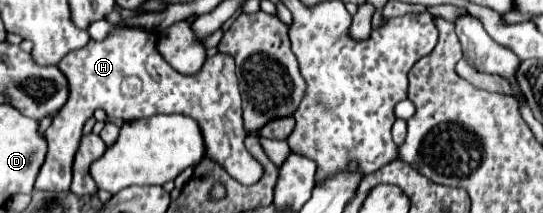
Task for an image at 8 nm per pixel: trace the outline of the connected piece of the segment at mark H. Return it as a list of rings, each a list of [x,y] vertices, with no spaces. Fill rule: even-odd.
[[[118,23],[106,39],[94,41],[88,45],[70,51],[60,63],[58,69],[68,79],[68,101],[54,115],[52,125],[44,131],[48,143],[46,159],[36,177],[36,189],[42,191],[68,191],[72,181],[72,159],[82,137],[82,125],[94,115],[96,109],[104,109],[110,119],[134,121],[142,117],[152,117],[158,113],[170,115],[190,115],[204,137],[204,147],[208,159],[224,167],[236,181],[244,185],[256,183],[260,177],[260,165],[244,147],[248,131],[242,119],[242,97],[238,89],[238,77],[232,55],[216,53],[206,59],[204,67],[196,75],[182,75],[170,67],[170,63],[158,51],[158,35],[154,31],[140,29],[138,25]],[[136,77],[142,81],[140,93],[126,93],[124,79]]]

